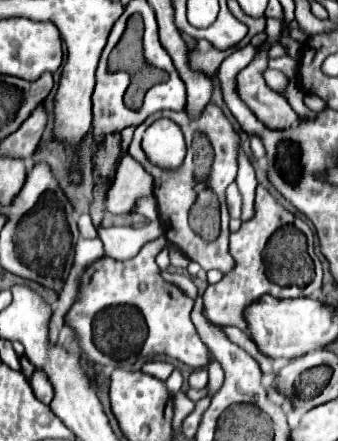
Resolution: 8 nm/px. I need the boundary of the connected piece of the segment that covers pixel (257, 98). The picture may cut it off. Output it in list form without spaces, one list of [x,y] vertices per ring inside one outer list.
[[[262,48],[260,54],[236,76],[236,92],[260,122],[270,128],[288,128],[296,124],[298,116],[286,98],[270,90],[262,78],[268,64],[266,50],[268,48]]]

